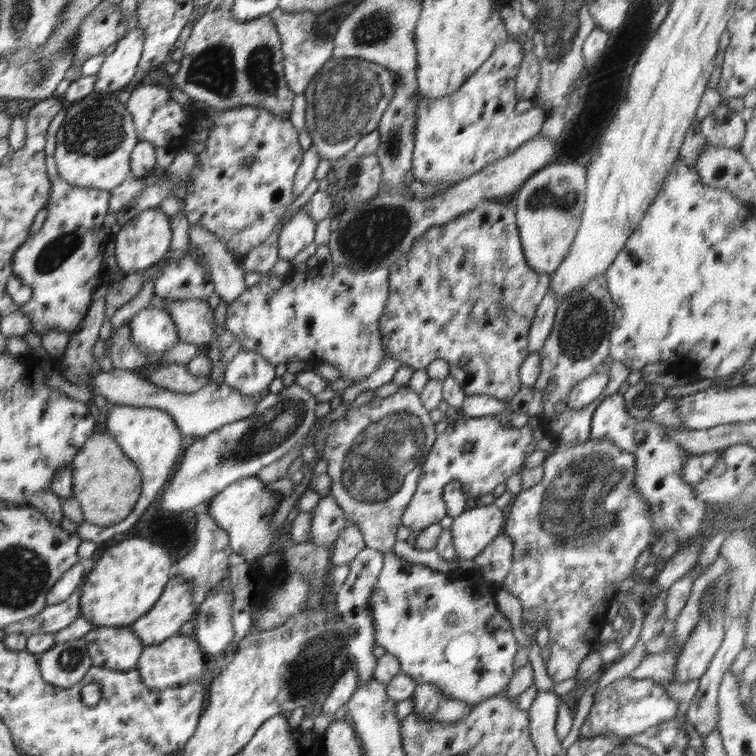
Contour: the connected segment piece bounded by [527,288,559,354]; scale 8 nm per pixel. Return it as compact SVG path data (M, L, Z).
M548 288L547 293L543 296L540 304L538 304L537 311L532 319L527 348L529 354L536 352L543 347L545 340L552 330L555 312L558 307L558 300L553 296L551 288Z

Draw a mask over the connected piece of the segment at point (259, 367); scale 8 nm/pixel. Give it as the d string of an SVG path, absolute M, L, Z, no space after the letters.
M240 351L228 362L224 383L242 394L258 394L276 378L276 365L254 351Z

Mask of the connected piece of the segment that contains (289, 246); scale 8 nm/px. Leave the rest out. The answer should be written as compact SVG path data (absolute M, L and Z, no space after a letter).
M301 208L289 221L284 224L275 240L278 246L278 255L282 260L292 260L308 245L312 244L315 237L317 222Z

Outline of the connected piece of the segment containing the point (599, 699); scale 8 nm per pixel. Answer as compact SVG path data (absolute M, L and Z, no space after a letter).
M628 675L601 688L593 696L590 712L580 726L580 738L594 738L600 735L631 738L648 728L675 718L683 710L680 704L664 693L662 684L651 678L635 679Z

